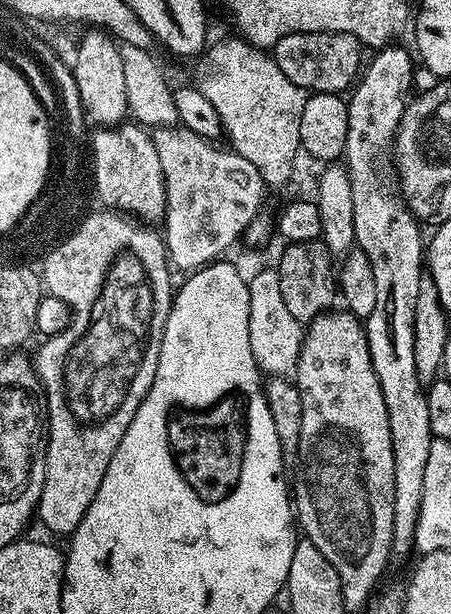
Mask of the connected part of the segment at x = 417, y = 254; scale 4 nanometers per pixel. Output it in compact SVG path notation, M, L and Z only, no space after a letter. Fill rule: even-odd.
M387 45L365 64L356 86L348 95L348 141L344 166L352 181L352 225L354 242L371 262L376 279L376 307L364 319L366 340L372 353L372 365L384 393L388 425L394 454L394 530L393 554L412 551L417 517L424 490L424 471L435 439L428 425L428 401L423 380L416 373L414 318L416 293L424 274L424 235L400 194L395 168L388 165L404 109L411 98L414 63L399 45Z

